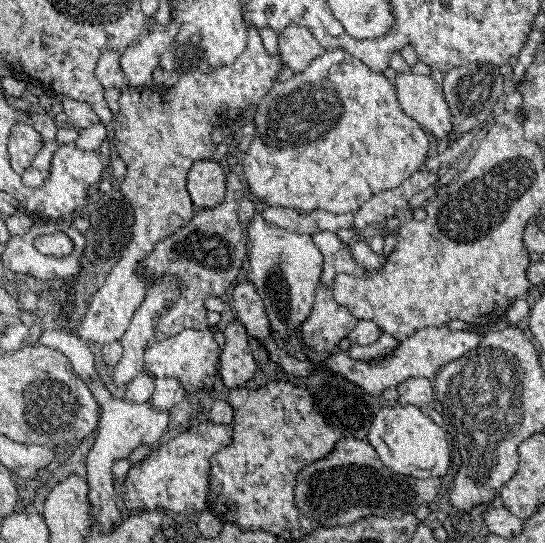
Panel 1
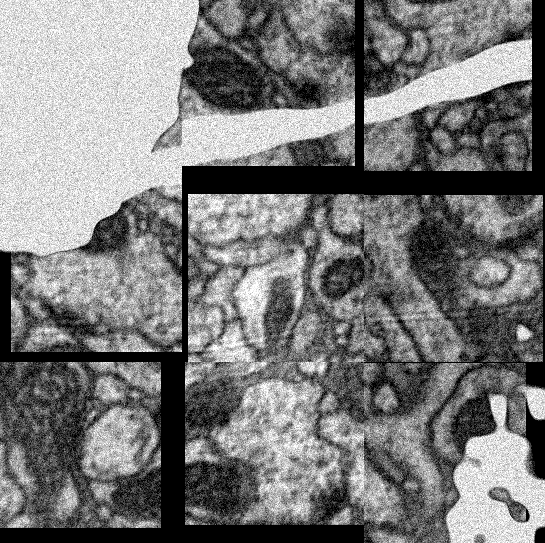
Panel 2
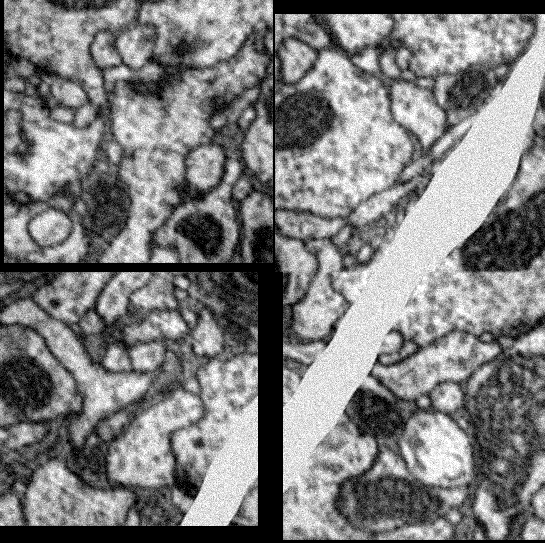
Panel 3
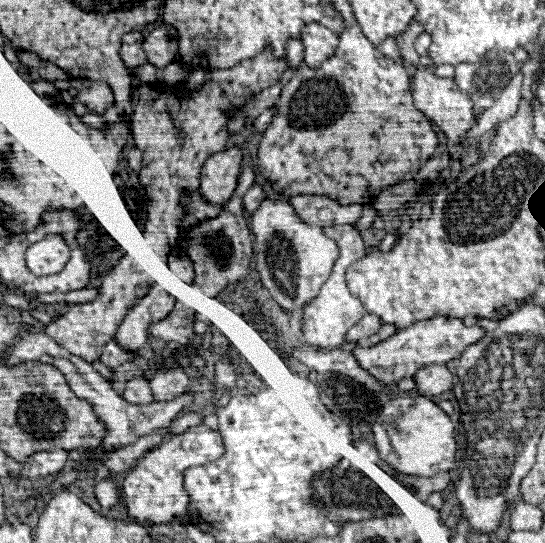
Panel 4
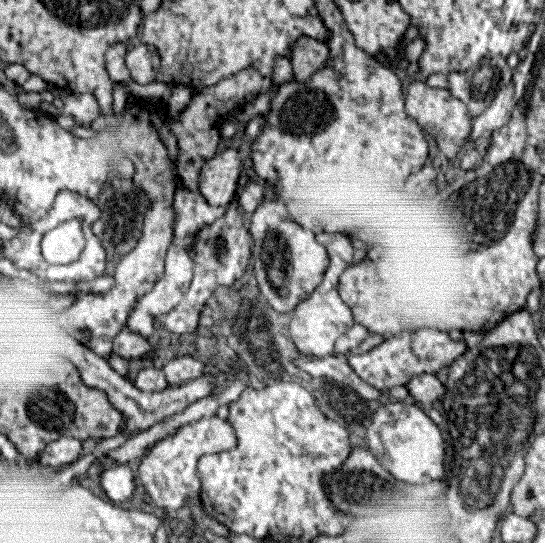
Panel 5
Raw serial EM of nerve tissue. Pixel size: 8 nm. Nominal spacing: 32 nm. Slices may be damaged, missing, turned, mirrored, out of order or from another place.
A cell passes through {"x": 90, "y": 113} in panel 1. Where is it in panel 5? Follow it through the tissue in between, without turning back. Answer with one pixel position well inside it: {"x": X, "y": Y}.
{"x": 85, "y": 107}

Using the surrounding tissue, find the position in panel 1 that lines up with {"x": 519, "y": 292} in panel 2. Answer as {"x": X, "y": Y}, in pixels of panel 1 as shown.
{"x": 26, "y": 266}

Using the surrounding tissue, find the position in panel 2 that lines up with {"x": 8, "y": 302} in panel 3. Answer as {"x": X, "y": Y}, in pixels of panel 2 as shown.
{"x": 509, "y": 357}

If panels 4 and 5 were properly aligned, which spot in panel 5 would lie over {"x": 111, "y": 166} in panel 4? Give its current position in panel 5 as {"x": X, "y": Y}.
{"x": 99, "y": 176}

